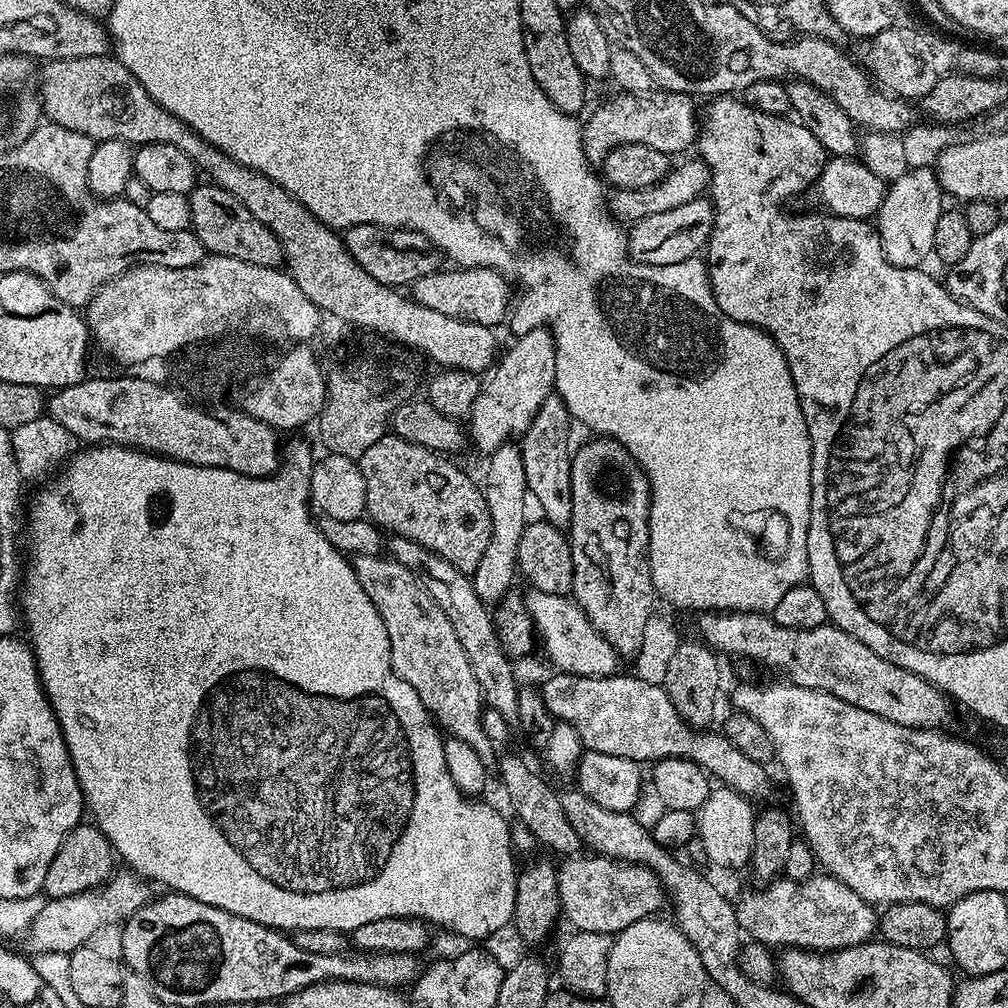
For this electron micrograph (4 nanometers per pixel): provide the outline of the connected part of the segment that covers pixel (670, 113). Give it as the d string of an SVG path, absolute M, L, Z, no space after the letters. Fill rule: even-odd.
M656 90L643 96L620 92L613 100L598 105L592 117L583 121L580 137L584 156L589 165L600 166L610 150L623 144L641 144L669 158L675 157L675 152L684 152L695 145L698 135L696 104L697 101L684 92Z

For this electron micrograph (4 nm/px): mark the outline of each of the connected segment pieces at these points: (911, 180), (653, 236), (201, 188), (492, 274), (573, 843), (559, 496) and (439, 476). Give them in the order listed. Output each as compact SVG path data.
M931 167L915 168L887 185L882 206L874 217L874 231L884 247L885 261L902 270L919 269L923 265L920 263L933 255L934 229L938 227L940 213L946 208L935 171Z
M701 198L674 206L674 210L662 210L662 214L650 214L650 218L635 221L626 232L628 255L637 264L654 266L674 266L693 259L699 253L696 251L707 245L712 234L713 211L711 199Z
M211 182L201 183L187 193L192 226L190 231L202 242L205 253L226 258L238 258L242 262L254 262L254 266L278 268L282 264L282 249L278 238L234 194L222 190Z
M471 266L472 268L452 268L449 272L437 270L418 278L415 284L411 285L411 299L416 300L422 306L430 310L438 310L438 314L450 314L450 318L469 320L475 324L487 324L496 326L500 319L507 317L510 312L510 300L504 297L504 288L500 285L501 277L495 268L491 266Z
M504 756L500 760L500 784L508 795L508 804L517 816L519 827L530 830L530 834L542 849L557 852L560 858L572 858L581 851L582 845L574 826L570 826L562 810L560 792L552 789L520 756Z
M551 394L534 414L532 425L519 437L518 447L525 470L527 495L540 507L539 515L550 524L568 526L572 522L572 483L570 482L570 447L568 448L570 417L560 397Z
M391 434L374 442L374 446L367 448L358 461L366 488L366 516L381 529L389 528L392 536L410 538L418 542L418 546L424 546L426 550L446 558L446 562L450 562L450 566L459 572L472 574L491 538L490 510L487 509L481 485L477 481L475 484L462 469L448 460L451 459L439 452L432 452Z

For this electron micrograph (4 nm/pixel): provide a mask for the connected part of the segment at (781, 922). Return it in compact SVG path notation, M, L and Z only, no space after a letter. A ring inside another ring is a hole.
M813 874L800 883L777 878L765 888L765 892L748 892L735 901L740 927L753 941L776 950L806 948L823 954L867 944L877 935L877 909L830 875Z

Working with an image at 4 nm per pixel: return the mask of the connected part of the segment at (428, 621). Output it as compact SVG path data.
M356 554L350 563L358 578L358 586L366 590L378 614L382 614L396 675L414 686L414 694L418 694L424 709L448 736L474 746L480 756L491 757L492 744L480 721L480 711L486 708L484 695L478 686L478 678L474 678L470 658L466 658L466 650L462 650L462 642L458 642L458 634L454 634L454 626L450 626L450 618L442 614L418 578L414 578L414 574L397 560L384 554Z

